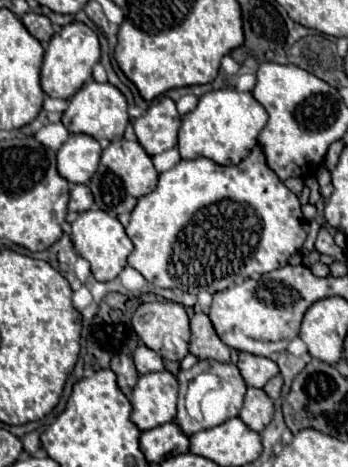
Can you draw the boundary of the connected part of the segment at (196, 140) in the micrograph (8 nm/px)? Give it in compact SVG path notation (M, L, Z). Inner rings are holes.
M222 88L206 92L198 106L182 116L182 126L178 134L178 150L184 160L188 158L210 158L216 164L232 166L240 164L246 154L254 148L260 130L266 126L268 112L254 100L252 92L238 92L234 88Z

